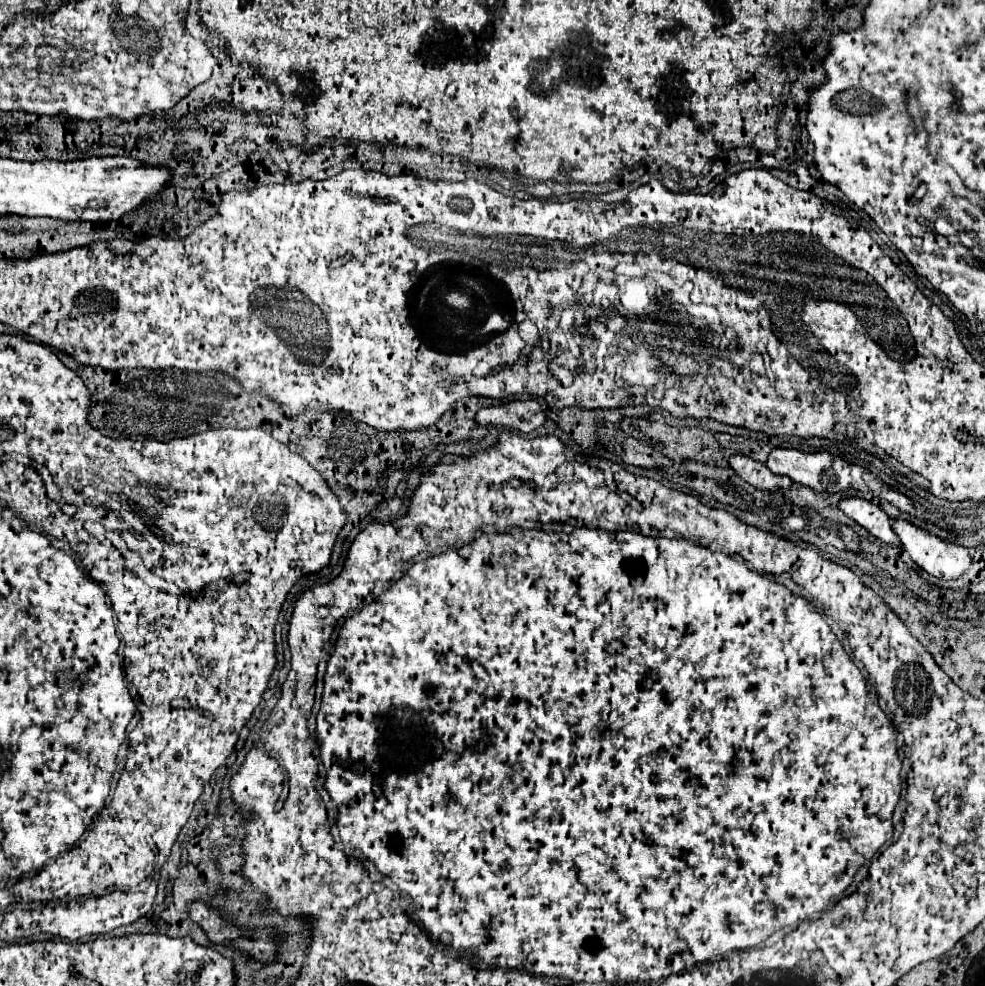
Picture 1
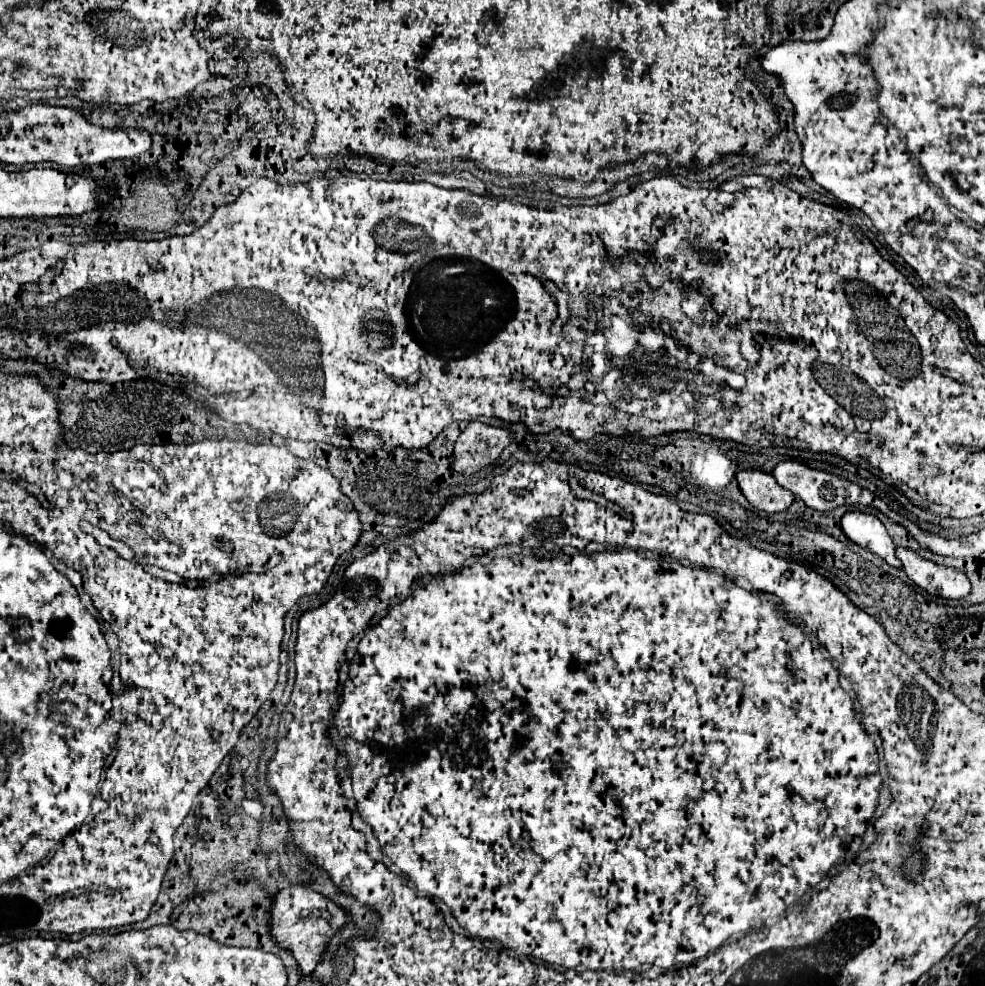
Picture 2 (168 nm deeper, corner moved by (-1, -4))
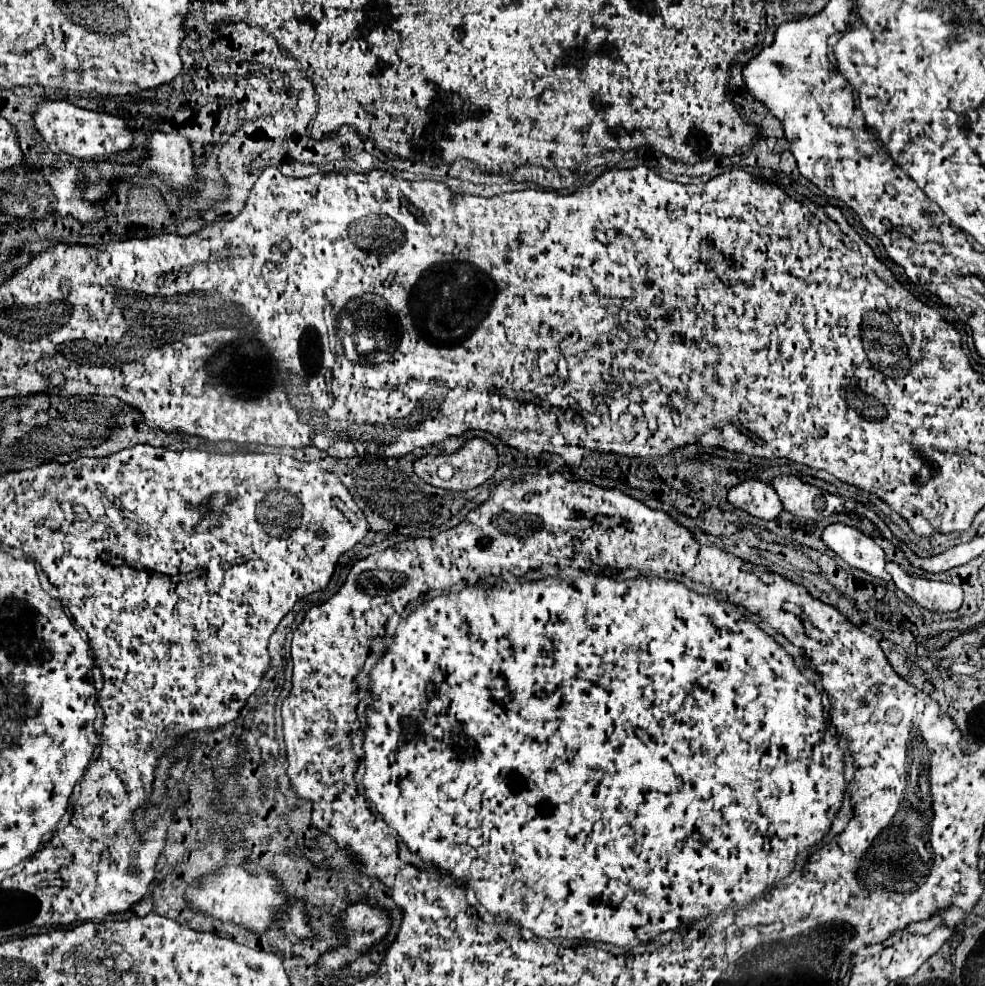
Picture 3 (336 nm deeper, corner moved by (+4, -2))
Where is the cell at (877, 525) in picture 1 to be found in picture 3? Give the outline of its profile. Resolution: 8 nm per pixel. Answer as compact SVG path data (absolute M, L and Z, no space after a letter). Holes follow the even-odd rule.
M833 523L823 531L823 543L833 549L845 563L855 569L861 569L877 579L891 581L891 575L885 571L885 553L875 543L873 537L865 535L853 525Z

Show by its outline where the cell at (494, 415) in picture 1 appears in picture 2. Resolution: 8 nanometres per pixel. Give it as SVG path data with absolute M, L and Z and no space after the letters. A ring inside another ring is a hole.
M472 421L460 433L454 445L452 471L460 475L474 475L484 467L494 465L510 443L510 431L480 421Z

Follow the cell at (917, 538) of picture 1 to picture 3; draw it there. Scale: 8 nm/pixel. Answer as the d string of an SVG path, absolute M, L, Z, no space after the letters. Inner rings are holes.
M887 561L885 569L891 573L897 589L901 589L913 601L917 601L919 605L931 611L957 611L963 603L963 589L959 585L945 583L945 581L919 579L915 575L909 575L895 561Z

